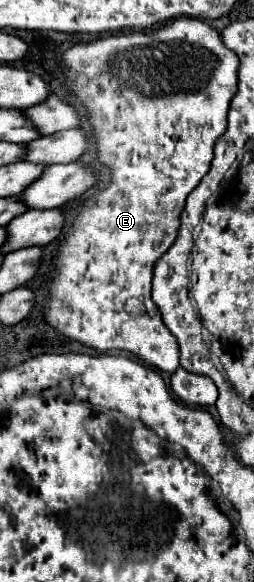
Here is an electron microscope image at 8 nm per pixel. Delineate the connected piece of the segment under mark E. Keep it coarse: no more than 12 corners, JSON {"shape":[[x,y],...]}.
{"shape":[[206,21],[64,53],[108,189],[46,321],[174,373],[150,299],[236,93]]}

